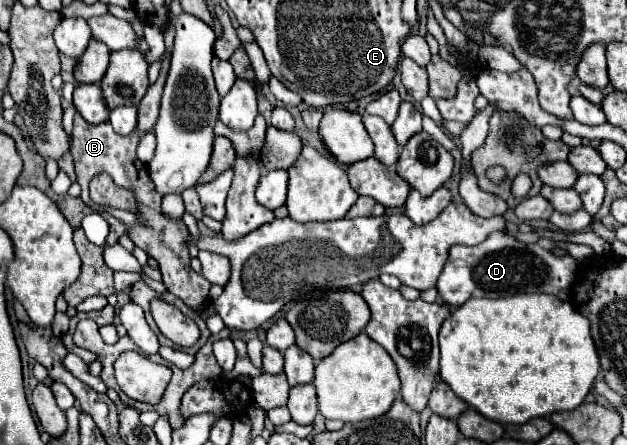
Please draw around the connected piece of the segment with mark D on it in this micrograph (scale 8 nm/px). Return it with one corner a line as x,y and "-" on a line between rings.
497,232
473,248
453,246
439,276
437,290
449,306
461,306
469,298
503,298
521,292
547,292
567,300
569,290
577,280
577,266
581,264
569,254
561,258
537,244
527,246
507,232

